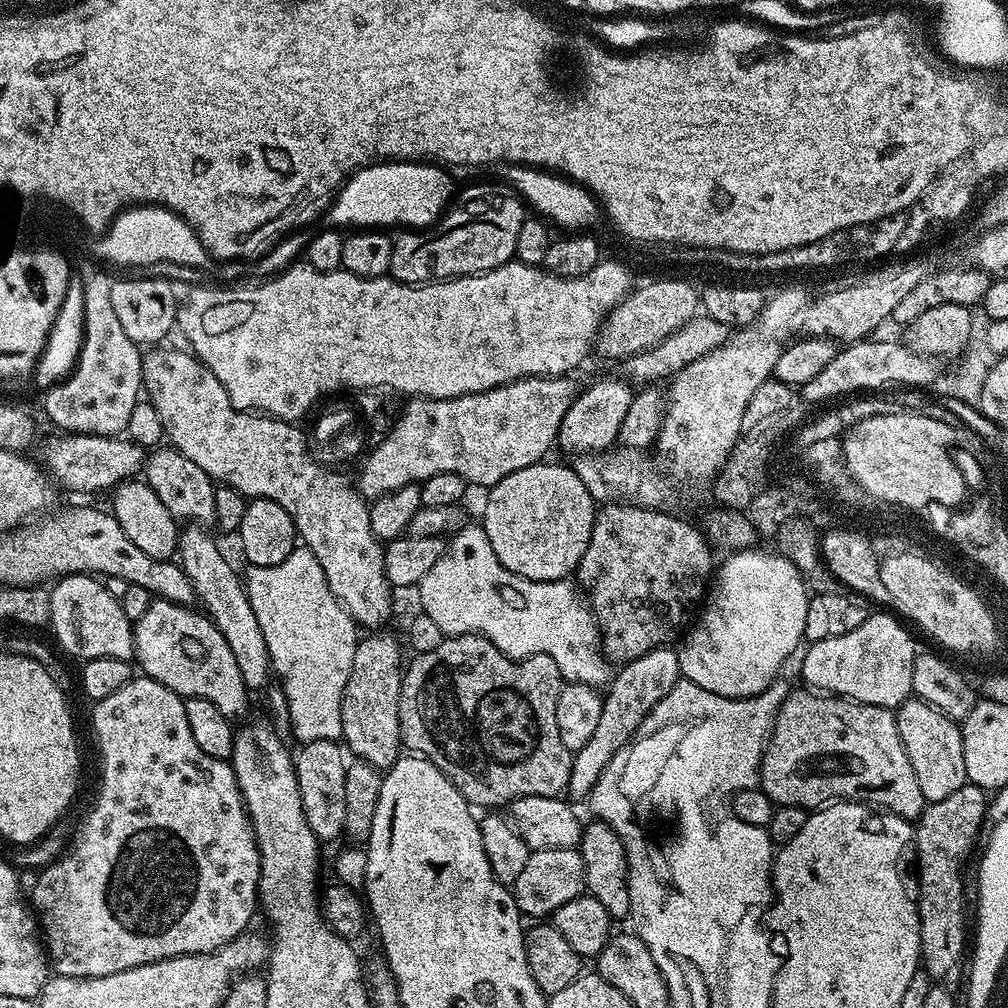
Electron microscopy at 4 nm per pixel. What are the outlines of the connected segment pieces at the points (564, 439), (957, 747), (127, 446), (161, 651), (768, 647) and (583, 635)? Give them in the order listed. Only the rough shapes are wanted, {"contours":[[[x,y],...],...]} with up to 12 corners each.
{"contours":[[[596,380],[566,410],[559,447],[605,452],[619,441],[634,388]],[[925,700],[895,713],[928,804],[968,783],[960,724]],[[55,434],[39,463],[72,492],[141,475],[145,449],[118,436]],[[153,599],[134,621],[139,671],[229,718],[250,691],[203,611]],[[775,550],[733,551],[675,649],[683,679],[765,692],[810,593]],[[465,523],[418,585],[445,637],[546,654],[600,690],[614,668],[585,593],[502,566]]]}

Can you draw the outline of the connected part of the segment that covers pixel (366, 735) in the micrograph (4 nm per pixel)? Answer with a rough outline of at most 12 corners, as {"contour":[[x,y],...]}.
{"contour":[[357,643],[342,740],[387,770],[400,759],[400,644]]}

